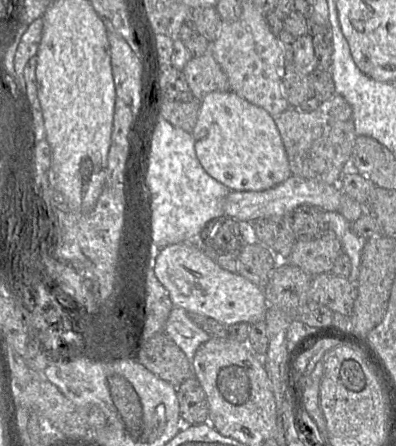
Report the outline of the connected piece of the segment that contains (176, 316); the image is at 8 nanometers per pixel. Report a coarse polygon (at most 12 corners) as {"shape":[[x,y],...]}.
{"shape":[[174,306],[164,332],[190,362],[211,338]]}

